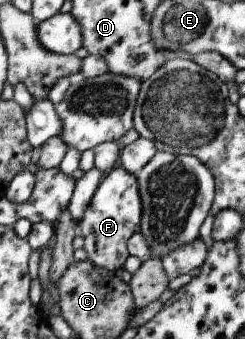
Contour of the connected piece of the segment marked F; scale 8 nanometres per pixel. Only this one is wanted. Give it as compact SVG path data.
M122 166L112 168L100 180L91 195L90 203L83 209L83 216L77 223L77 233L82 236L86 257L96 267L111 272L122 269L127 258L127 239L139 231L141 201L135 174L128 173Z

